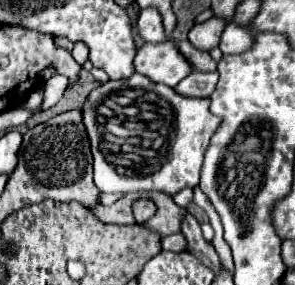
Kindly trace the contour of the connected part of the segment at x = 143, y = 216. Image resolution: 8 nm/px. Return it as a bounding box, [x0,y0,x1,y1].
[134,199,156,223]

